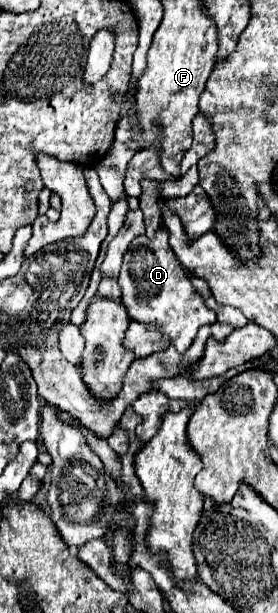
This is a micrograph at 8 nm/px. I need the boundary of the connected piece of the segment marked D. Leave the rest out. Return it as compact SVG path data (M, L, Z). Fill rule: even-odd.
M164 228L156 232L154 240L148 236L134 238L130 252L124 256L118 282L128 316L136 322L156 326L166 338L170 338L180 354L190 348L200 326L216 322L216 312L206 308L204 298L194 290L188 272L182 268L178 256L168 244L168 230Z

